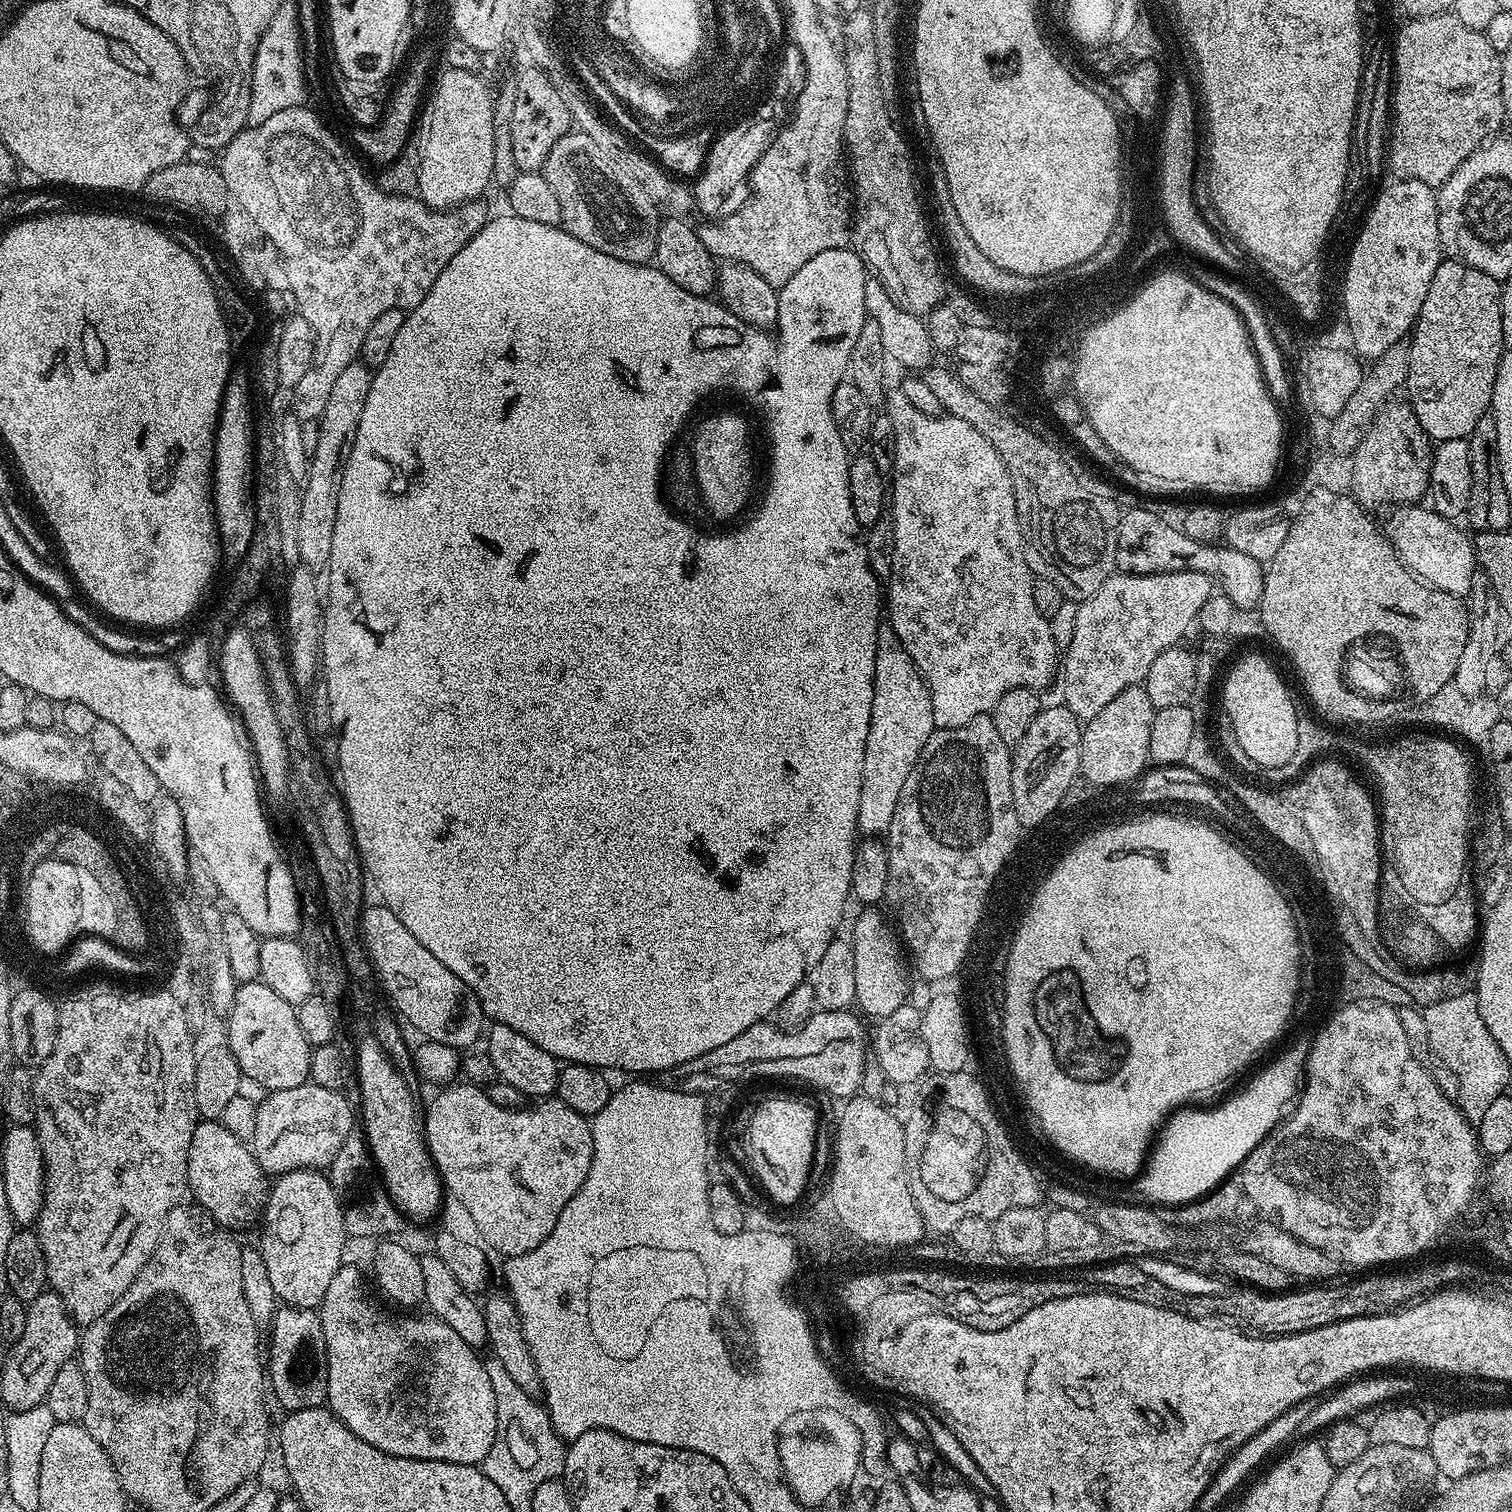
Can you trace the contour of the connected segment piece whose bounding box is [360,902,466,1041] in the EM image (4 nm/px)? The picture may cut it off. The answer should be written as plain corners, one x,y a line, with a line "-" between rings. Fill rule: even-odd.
376,902
373,908
365,907
360,913
360,934
372,962
375,979
380,988
382,986
388,991
387,999
391,1007
404,1020
408,1019
421,1032
421,1037
429,1041
443,1041
447,1037
448,1023
455,1018
460,1008
460,999
466,996
464,983
450,974
450,970
446,970
446,966
442,966
442,962
438,962
438,958
434,958
434,954
430,954
430,950
426,950
426,946
422,946
422,942
418,942
418,938
414,938
406,926
402,926
402,922
398,922
398,914
384,907
383,903

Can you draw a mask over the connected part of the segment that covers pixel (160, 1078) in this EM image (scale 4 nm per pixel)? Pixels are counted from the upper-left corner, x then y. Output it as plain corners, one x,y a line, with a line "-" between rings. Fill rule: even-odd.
88,982
85,988
78,989
69,1000
63,1001
61,999
59,1001
56,1013
56,1041
54,1042
54,1050
50,1050
50,1058
46,1058
46,1062
35,1069
34,1072
34,1079
32,1081
32,1093
34,1094
34,1106
36,1107
34,1127
36,1129
36,1137
40,1139
40,1149
42,1150
42,1158
44,1159
44,1205
34,1225
34,1231
37,1238
42,1242
42,1254
46,1254
48,1288
56,1292
58,1298
62,1298
62,1302
68,1311
68,1317
77,1326
87,1326
95,1322
98,1318
102,1318
102,1314
106,1314
106,1310
110,1310
110,1306
114,1306
114,1302
118,1302
118,1298
122,1298
122,1294
126,1294
126,1290
130,1290
130,1286
138,1278
142,1266
146,1266
146,1262
154,1254
154,1250
160,1241
160,1235
164,1232
164,1224
168,1221
170,1210
174,1210
174,1206
181,1203
189,1191
187,1159
190,1155
190,1142
198,1123
198,1113
196,1103
194,1102
194,1070
196,1069
198,1048
192,1045
191,1026
193,1027
193,1025
190,1023
187,1007
176,996
178,996
177,993
172,990
151,990
146,996
123,995
123,993
117,990
112,991
112,988
99,988
95,982

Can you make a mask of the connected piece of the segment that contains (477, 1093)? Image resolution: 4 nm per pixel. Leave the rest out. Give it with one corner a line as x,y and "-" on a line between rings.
467,1082
452,1087
445,1087
445,1092
433,1098
428,1116
426,1112
422,1120
428,1151
440,1171
447,1195
451,1199
453,1196
468,1211
473,1226
480,1231
479,1239
493,1253
501,1252
504,1258
526,1254
554,1230
558,1214
562,1214
566,1202
578,1194
590,1174
594,1138
589,1117
570,1110
570,1106
555,1098
541,1099
533,1103
536,1104
533,1108
504,1108
495,1105
483,1087

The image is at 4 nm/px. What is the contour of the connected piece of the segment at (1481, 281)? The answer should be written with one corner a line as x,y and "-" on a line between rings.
1455,258
1441,259
1438,270
1434,274
1434,282
1430,282
1430,290
1426,290
1426,302
1422,302
1420,316
1410,333
1411,344
1409,346
1409,374
1406,383
1408,390
1407,403
1414,410
1422,430
1427,434
1429,441
1439,442
1450,438
1467,438
1472,435
1478,418
1489,415
1492,406
1492,395
1494,394
1494,382
1498,374
1500,359
1504,353
1504,331
1502,330
1502,314
1500,313
1500,297
1502,295
1502,284
1497,277
1490,274
1482,274
1482,270
1474,270
1468,264

